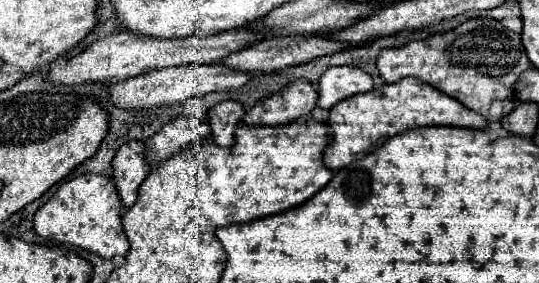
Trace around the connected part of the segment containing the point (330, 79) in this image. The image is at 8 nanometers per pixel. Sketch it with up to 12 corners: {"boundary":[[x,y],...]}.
{"boundary":[[329,67],[319,81],[321,109],[373,89],[359,67]]}

